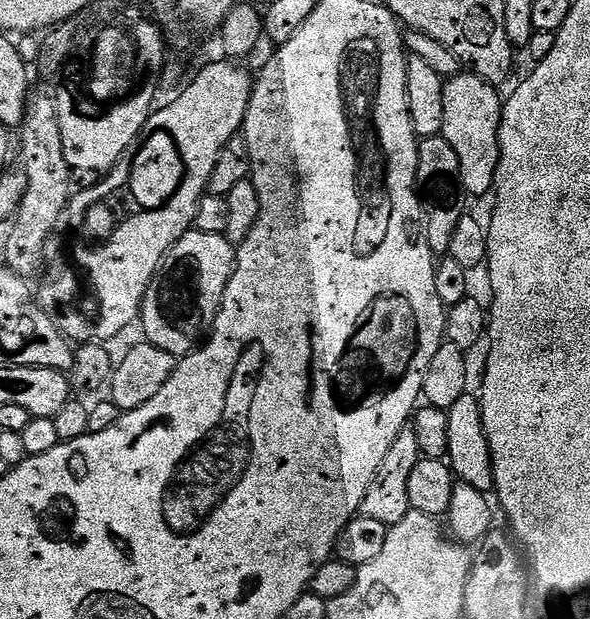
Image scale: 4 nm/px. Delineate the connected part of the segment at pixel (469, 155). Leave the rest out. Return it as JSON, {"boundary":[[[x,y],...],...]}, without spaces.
{"boundary":[[[462,71],[455,77],[445,81],[443,87],[443,127],[440,136],[445,137],[447,143],[459,157],[459,170],[462,171],[462,187],[470,198],[490,196],[493,193],[495,175],[501,158],[499,147],[499,131],[501,130],[501,110],[503,97],[500,97],[498,86],[490,85],[483,78],[472,71]]]}

